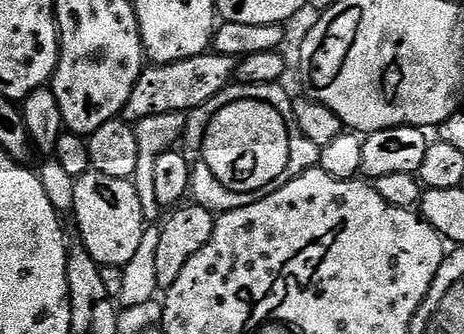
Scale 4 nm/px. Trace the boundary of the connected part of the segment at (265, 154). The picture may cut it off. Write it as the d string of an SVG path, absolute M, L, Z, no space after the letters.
M235 104L235 108L227 108L227 112L220 115L220 120L209 122L202 156L220 189L227 184L231 184L231 191L234 188L259 188L259 184L267 184L267 180L283 168L283 160L287 160L287 136L283 136L283 124L279 124L279 116L275 116L271 108L263 108L263 104Z

